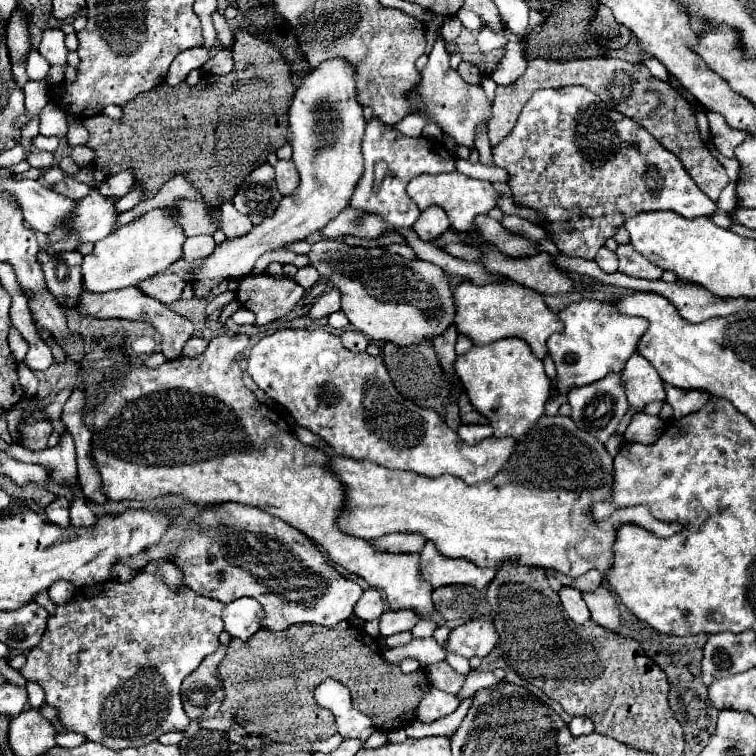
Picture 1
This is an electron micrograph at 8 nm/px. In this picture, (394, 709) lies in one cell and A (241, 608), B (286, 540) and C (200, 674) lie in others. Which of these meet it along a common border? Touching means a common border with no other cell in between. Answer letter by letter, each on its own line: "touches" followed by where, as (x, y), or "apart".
A: touches (248, 638)
B: touches (303, 623)
C: touches (218, 666)

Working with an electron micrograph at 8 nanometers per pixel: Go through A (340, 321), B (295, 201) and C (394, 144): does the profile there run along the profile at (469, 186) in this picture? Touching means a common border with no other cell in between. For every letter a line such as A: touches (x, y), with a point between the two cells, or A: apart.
A: apart
B: apart
C: touches (417, 175)

